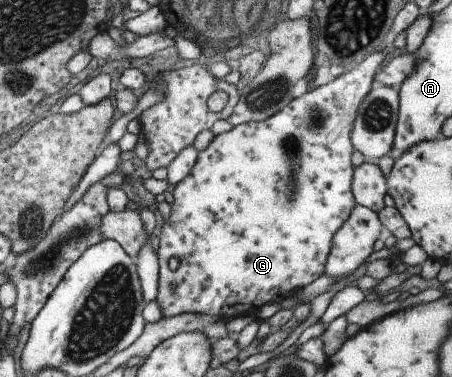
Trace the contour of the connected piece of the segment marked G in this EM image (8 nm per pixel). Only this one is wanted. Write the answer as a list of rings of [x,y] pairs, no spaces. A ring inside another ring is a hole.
[[[383,51],[370,55],[358,66],[340,75],[332,82],[310,89],[304,95],[292,99],[290,103],[279,110],[278,113],[264,119],[264,121],[250,121],[232,127],[227,133],[216,135],[204,151],[198,153],[196,163],[186,179],[182,179],[174,189],[174,201],[171,205],[172,213],[168,220],[164,221],[161,229],[160,243],[157,254],[159,262],[159,289],[156,297],[161,306],[163,317],[168,318],[178,314],[210,315],[220,317],[226,321],[244,315],[250,309],[260,309],[268,303],[280,303],[292,293],[301,291],[306,285],[316,281],[324,273],[324,265],[328,253],[332,248],[332,241],[338,229],[350,218],[356,201],[352,192],[354,167],[351,163],[354,145],[351,141],[351,132],[356,120],[358,109],[364,101],[364,97],[371,91],[374,75],[380,67],[380,63],[386,59]]]

